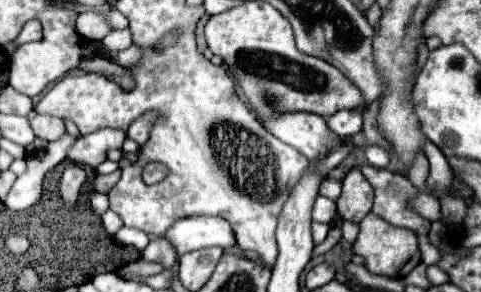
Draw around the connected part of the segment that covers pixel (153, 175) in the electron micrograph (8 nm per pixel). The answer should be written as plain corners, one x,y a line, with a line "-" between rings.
156,162
148,164
148,166
144,168
144,174
142,174
142,178
144,178
146,184
162,182
166,176
168,176
168,168
166,168
164,164
156,164

